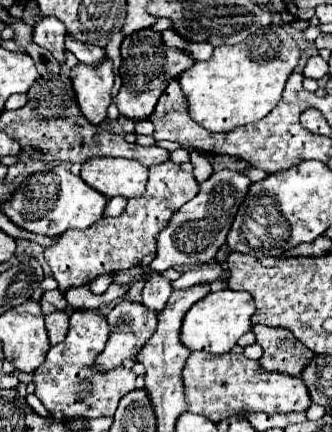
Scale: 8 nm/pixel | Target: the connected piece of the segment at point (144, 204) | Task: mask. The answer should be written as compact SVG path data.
M174 162L150 166L146 196L130 200L118 218L100 218L86 230L66 230L60 240L44 252L60 292L90 284L100 274L116 274L134 268L146 254L156 252L156 236L166 228L174 212L198 194L198 188L200 184L194 174L182 172Z

